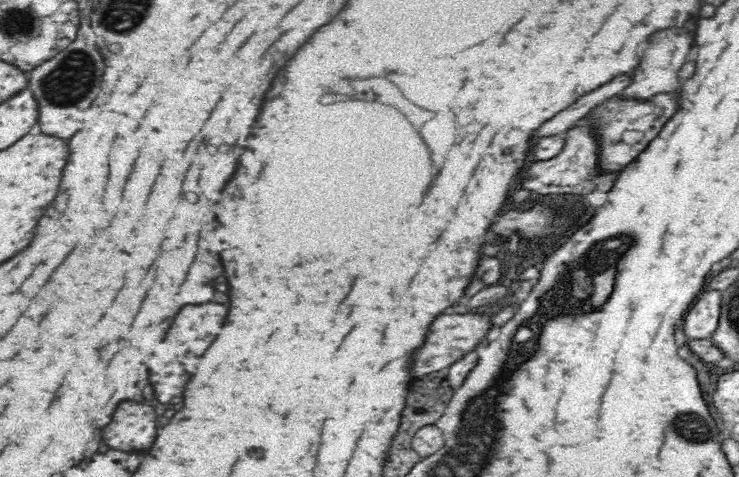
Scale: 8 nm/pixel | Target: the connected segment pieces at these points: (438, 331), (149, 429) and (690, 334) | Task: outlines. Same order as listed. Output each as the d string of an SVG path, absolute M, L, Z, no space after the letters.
M440 314L432 324L426 336L426 342L418 348L412 360L412 376L424 376L439 370L446 370L451 364L460 360L467 352L478 348L477 344L483 339L492 337L491 318L489 314Z
M126 400L118 406L114 420L104 428L102 438L110 448L124 452L146 452L154 444L156 434L154 408Z
M703 290L683 319L684 333L689 340L710 339L720 322L721 291Z

